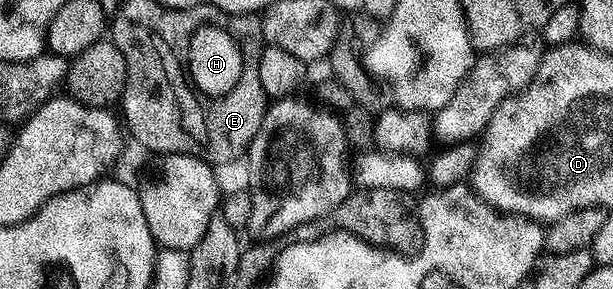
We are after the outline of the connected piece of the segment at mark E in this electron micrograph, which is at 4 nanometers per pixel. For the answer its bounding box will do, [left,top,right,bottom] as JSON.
[211,17,269,164]

